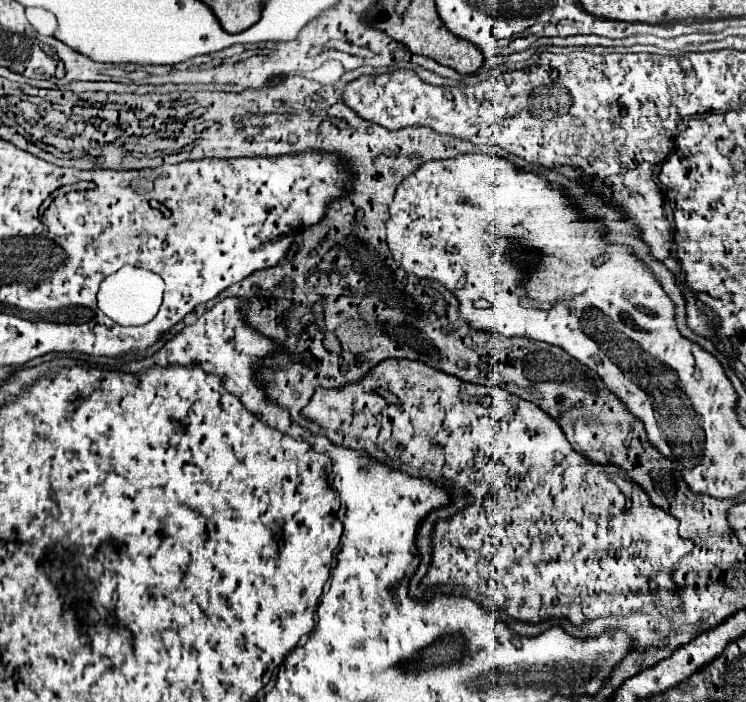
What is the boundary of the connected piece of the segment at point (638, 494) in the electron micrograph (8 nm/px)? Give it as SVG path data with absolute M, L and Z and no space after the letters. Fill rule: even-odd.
M386 360L356 384L340 390L318 388L302 414L322 428L336 428L344 436L372 440L394 462L410 464L426 472L426 476L418 478L434 480L438 474L436 468L444 468L444 472L448 472L448 482L452 484L454 480L452 488L468 494L470 506L466 510L436 524L432 564L422 580L422 586L454 584L474 588L479 594L495 598L497 607L506 605L508 616L528 626L516 628L515 633L520 636L538 636L548 628L563 623L562 629L574 638L598 637L606 633L601 631L605 630L606 624L599 623L596 615L590 616L590 622L584 626L575 626L584 624L586 610L592 602L606 600L606 605L601 606L601 610L605 610L601 613L604 617L608 616L604 615L606 612L610 615L612 610L623 608L629 616L650 616L654 636L668 632L668 620L662 618L657 605L652 608L644 606L650 600L646 596L652 596L654 604L662 604L664 608L680 608L680 594L670 578L670 572L674 562L694 548L692 542L678 536L678 520L662 508L652 506L650 498L642 494L642 488L636 486L624 470L610 464L592 464L582 458L582 454L574 452L560 426L538 406L500 388L462 382L418 360ZM616 596L634 596L634 600L642 602L640 608L643 608L643 613L627 608L626 600L610 600Z

